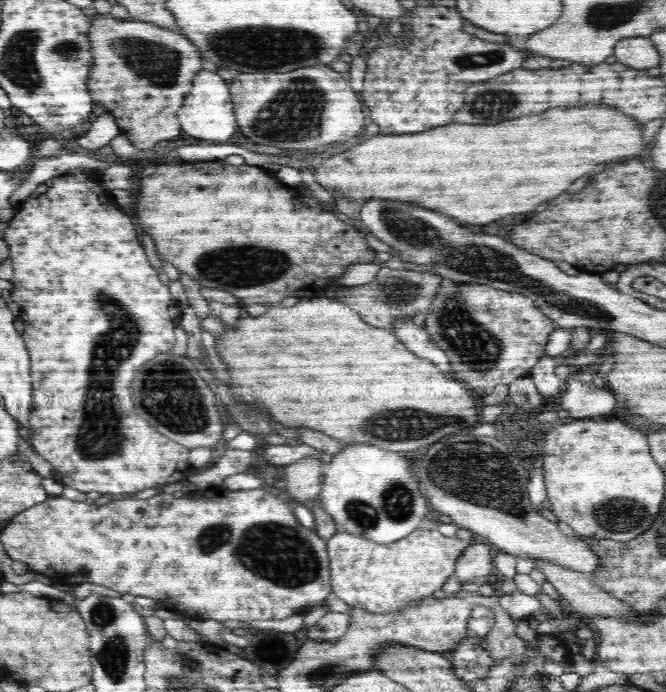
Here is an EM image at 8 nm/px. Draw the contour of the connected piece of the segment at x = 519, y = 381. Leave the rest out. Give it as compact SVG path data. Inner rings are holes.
M531 376L516 378L509 384L508 410L530 413L539 410L542 404L544 397L537 391Z

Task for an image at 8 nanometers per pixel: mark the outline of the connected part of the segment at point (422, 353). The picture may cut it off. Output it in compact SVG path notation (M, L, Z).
M396 320L392 330L396 332L396 336L400 338L400 342L402 342L412 354L416 354L418 358L430 360L432 364L436 364L436 368L438 368L440 372L450 374L450 362L448 362L446 354L444 354L436 344L432 344L425 325L420 327L412 320Z

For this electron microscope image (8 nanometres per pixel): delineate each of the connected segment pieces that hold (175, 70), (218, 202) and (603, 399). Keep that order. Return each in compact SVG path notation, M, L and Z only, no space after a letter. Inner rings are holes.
M89 13L90 47L93 54L87 87L94 102L106 108L118 124L120 135L126 136L136 148L150 150L160 140L174 140L180 134L181 124L177 113L184 104L184 97L191 89L191 82L202 70L202 58L196 47L182 34L161 26L134 19L118 20L112 15Z
M210 159L188 161L188 164L150 166L134 175L135 180L138 180L138 192L132 192L136 194L136 208L133 207L131 215L154 241L159 258L170 262L179 272L191 276L203 288L217 288L232 293L240 299L240 306L244 308L256 303L266 304L268 308L278 307L278 303L286 296L302 299L322 297L349 264L376 264L382 259L378 252L368 246L363 233L356 227L338 220L332 212L306 208L298 200L298 192L294 188L280 186L280 182L256 166L236 166L226 164L226 159ZM262 210L268 212L268 218L272 212L272 220L264 220Z
M576 376L566 381L566 388L559 398L560 406L568 410L569 420L601 418L613 413L616 399L608 389L599 382L588 385Z

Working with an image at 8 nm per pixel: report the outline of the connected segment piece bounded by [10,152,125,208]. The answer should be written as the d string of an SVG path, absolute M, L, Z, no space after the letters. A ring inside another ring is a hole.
M61 153L52 158L32 158L35 160L34 169L24 182L18 187L18 190L10 196L10 203L18 208L33 192L39 184L45 181L66 174L76 169L94 171L100 174L102 170L107 169L110 164L125 162L115 158L96 158L92 155L78 155L77 153Z

